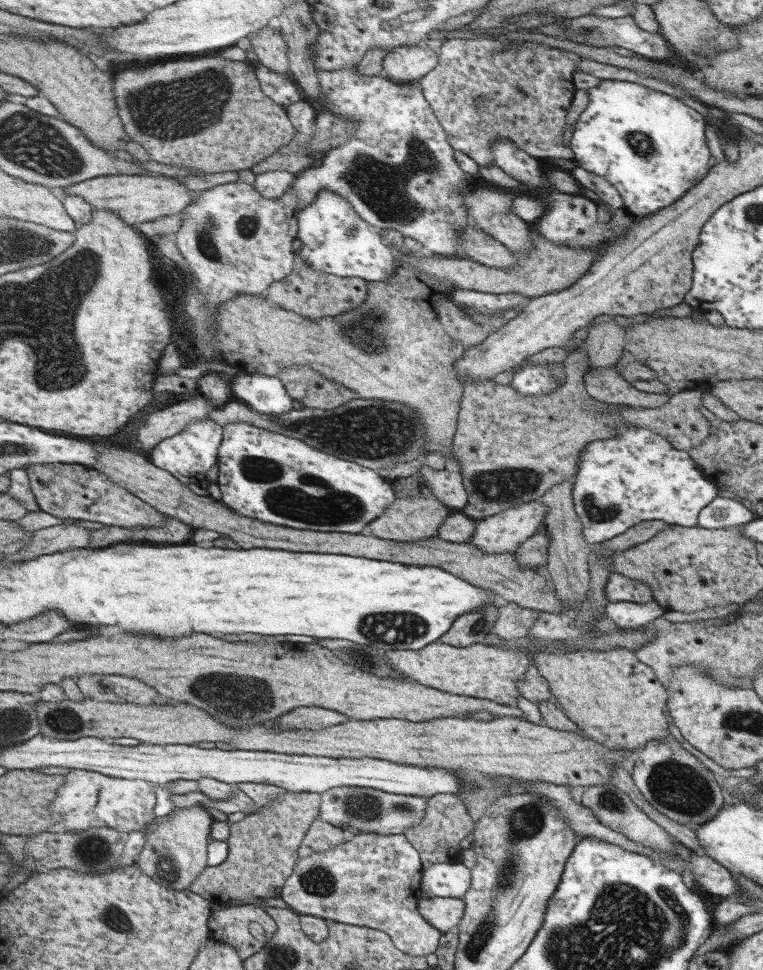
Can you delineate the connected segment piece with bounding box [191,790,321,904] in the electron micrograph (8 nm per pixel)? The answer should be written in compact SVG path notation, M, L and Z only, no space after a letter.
M283 792L281 796L277 796L273 802L269 802L267 806L263 806L261 810L257 810L255 814L247 814L241 822L233 822L231 824L231 836L229 836L229 848L231 854L227 858L225 864L221 866L211 866L207 868L191 886L191 890L197 890L201 894L205 894L205 898L217 902L217 904L225 904L231 898L269 898L269 896L281 896L285 882L293 876L297 862L301 860L301 844L305 840L305 836L309 834L311 826L317 822L317 818L321 816L321 794L313 794L313 792Z

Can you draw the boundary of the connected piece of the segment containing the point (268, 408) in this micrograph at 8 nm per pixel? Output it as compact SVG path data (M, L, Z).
M245 372L243 376L231 378L231 388L233 400L239 400L265 416L281 418L293 410L295 398L289 394L279 376Z

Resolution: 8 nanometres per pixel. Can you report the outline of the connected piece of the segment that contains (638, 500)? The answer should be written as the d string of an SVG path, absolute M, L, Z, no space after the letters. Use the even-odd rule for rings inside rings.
M619 428L615 440L591 442L581 450L581 464L571 480L573 512L581 524L581 536L587 544L601 544L625 530L633 528L637 522L651 520L663 522L667 526L697 526L697 512L711 504L717 496L715 484L701 478L689 456L681 450L673 450L667 440L645 428Z

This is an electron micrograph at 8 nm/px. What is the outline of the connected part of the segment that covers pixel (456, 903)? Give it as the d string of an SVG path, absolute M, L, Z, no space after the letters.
M429 898L419 900L419 912L441 934L457 928L465 914L465 902L459 898Z

